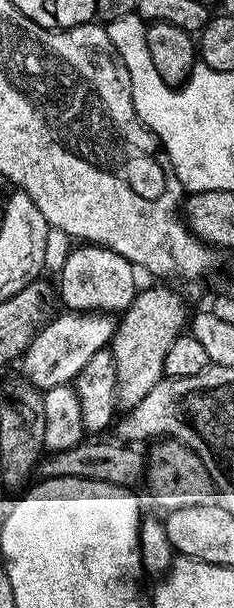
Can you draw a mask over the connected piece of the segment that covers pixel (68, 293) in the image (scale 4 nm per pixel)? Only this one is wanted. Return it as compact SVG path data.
M78 244L70 248L59 271L59 301L69 311L124 311L137 297L138 270L123 255L102 245Z

